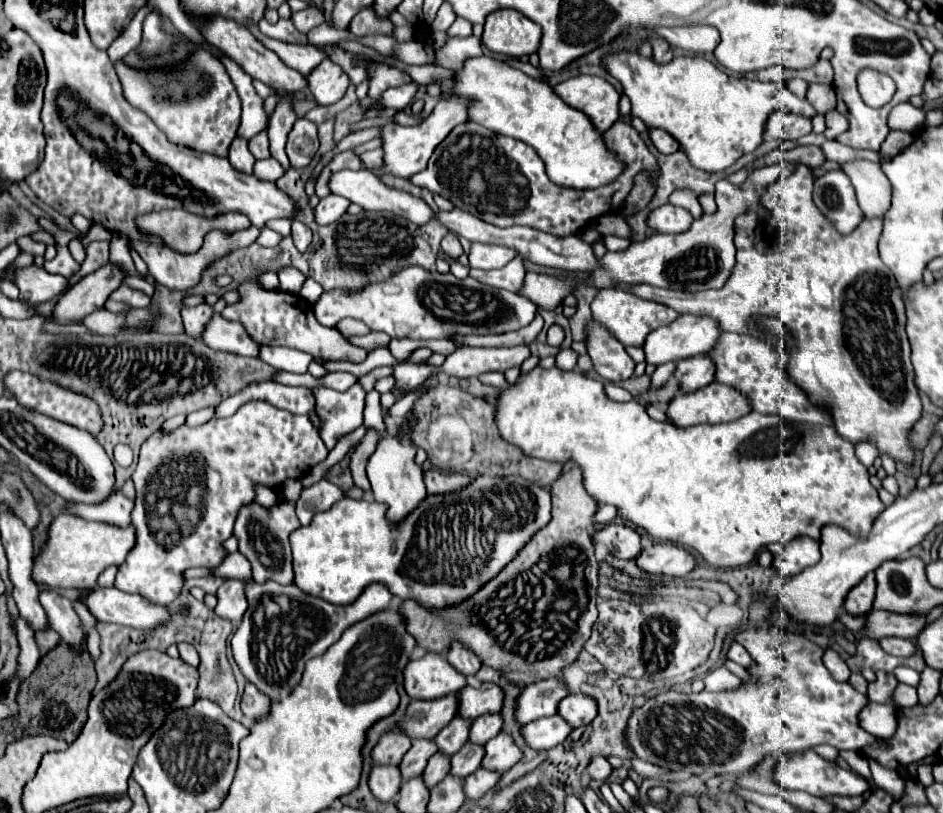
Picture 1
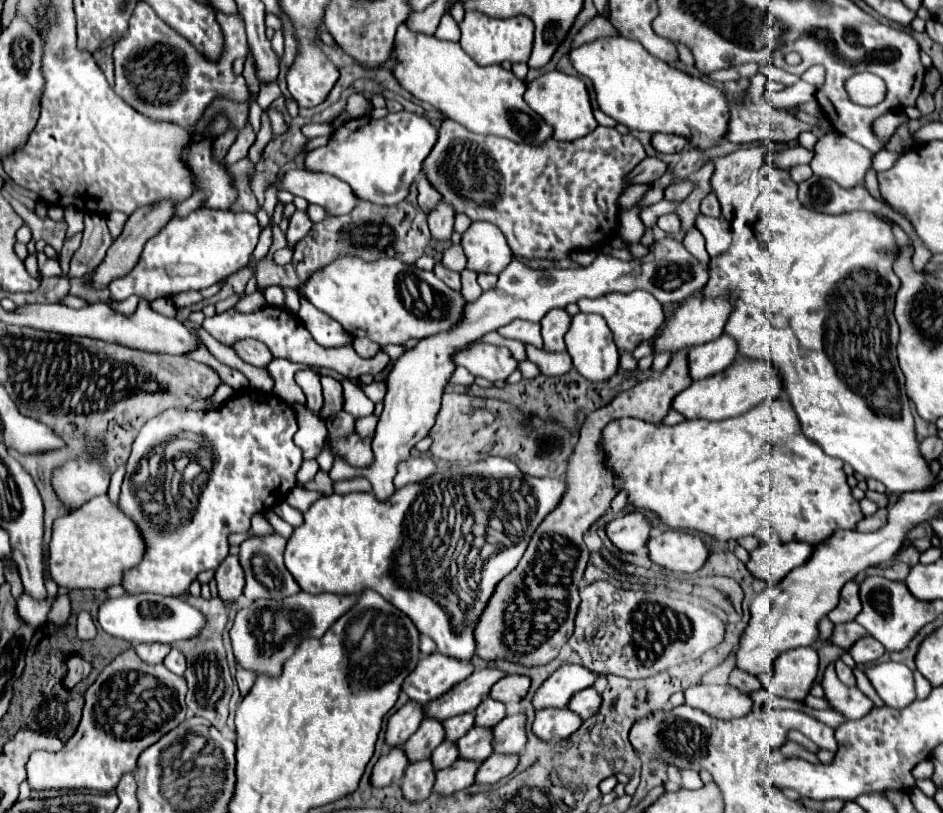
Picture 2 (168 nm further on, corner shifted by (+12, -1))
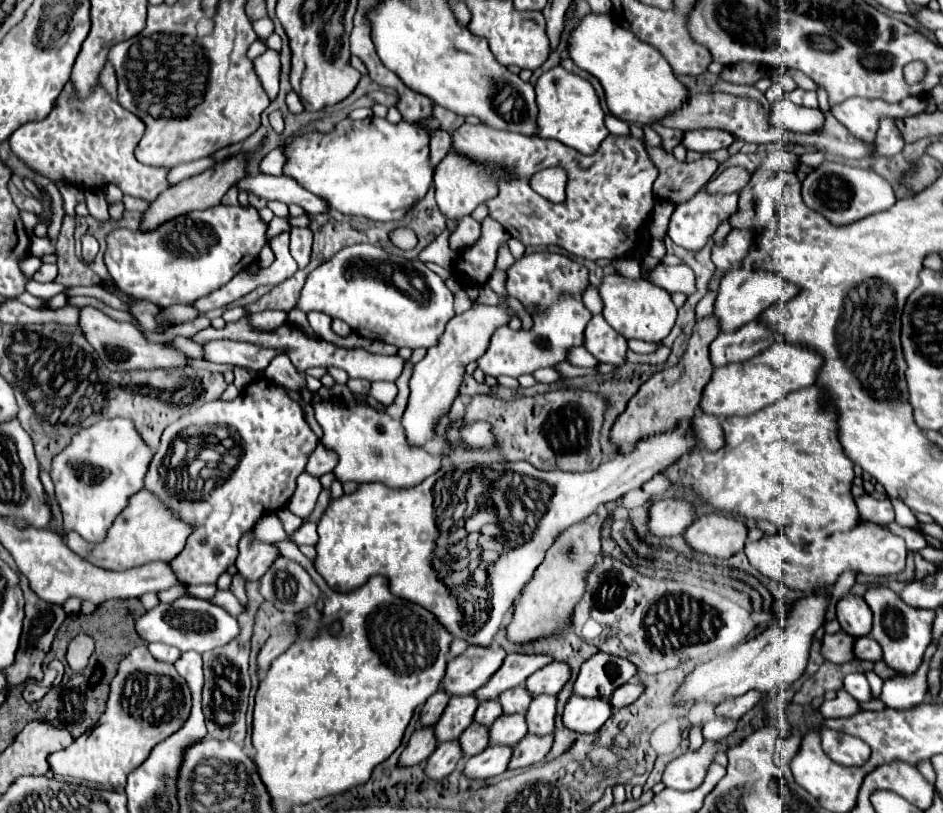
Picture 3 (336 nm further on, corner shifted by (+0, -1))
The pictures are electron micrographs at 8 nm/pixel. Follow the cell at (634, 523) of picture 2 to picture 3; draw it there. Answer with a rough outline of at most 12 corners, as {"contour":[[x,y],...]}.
{"contour":[[662,499],[650,507],[650,531],[680,535],[694,521],[686,499]]}

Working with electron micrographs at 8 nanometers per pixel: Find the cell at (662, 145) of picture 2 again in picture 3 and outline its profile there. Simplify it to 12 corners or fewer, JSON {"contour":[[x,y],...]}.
{"contour":[[722,129],[686,131],[686,149],[712,153],[734,143]]}

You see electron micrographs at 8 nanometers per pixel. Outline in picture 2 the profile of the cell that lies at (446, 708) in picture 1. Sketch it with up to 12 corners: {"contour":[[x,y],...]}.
{"contour":[[474,671],[448,693],[424,705],[424,717],[446,721],[474,711],[504,677]]}

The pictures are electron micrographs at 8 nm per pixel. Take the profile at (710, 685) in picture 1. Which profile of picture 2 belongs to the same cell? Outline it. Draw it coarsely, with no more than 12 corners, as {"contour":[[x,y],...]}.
{"contour":[[698,683],[684,691],[690,707],[734,719],[752,709],[752,699],[732,685]]}

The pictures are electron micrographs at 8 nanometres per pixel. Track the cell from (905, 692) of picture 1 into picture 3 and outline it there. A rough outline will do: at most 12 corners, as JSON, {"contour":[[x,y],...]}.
{"contour":[[848,691],[824,701],[818,711],[824,719],[858,713],[858,701]]}

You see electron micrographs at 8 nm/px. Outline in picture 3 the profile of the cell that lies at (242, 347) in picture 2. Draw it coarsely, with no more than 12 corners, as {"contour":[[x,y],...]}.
{"contour":[[286,355],[268,365],[264,377],[298,393],[306,389],[304,375]]}

